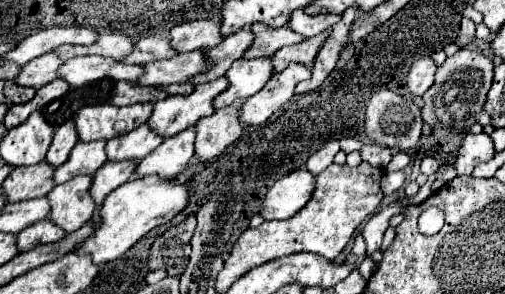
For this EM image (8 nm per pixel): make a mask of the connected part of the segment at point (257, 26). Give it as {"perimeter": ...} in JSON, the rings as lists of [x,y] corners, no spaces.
{"perimeter":[[[254,23],[252,31],[256,35],[256,41],[254,41],[252,49],[248,49],[248,53],[244,55],[244,57],[252,57],[252,59],[254,57],[266,57],[266,55],[270,57],[282,47],[296,45],[296,43],[304,41],[304,35],[294,33],[288,25],[274,29],[274,27],[264,25],[264,23]]]}

